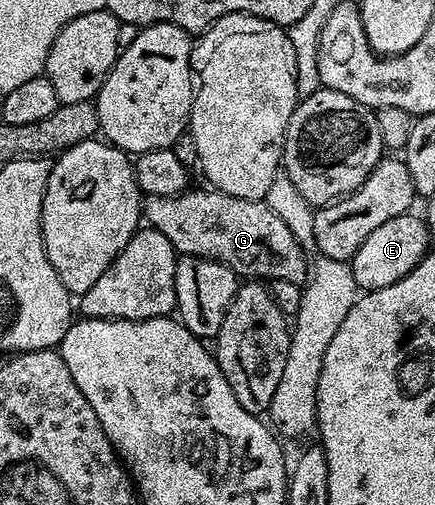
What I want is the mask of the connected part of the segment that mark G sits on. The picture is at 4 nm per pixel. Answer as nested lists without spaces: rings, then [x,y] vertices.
[[[188,188],[182,194],[173,196],[146,195],[141,202],[141,214],[150,229],[161,232],[176,252],[192,258],[211,258],[214,262],[224,262],[236,275],[247,280],[280,278],[283,282],[306,283],[309,277],[309,258],[303,255],[304,247],[289,232],[289,224],[268,208],[266,201],[234,198],[214,188],[194,190]]]

